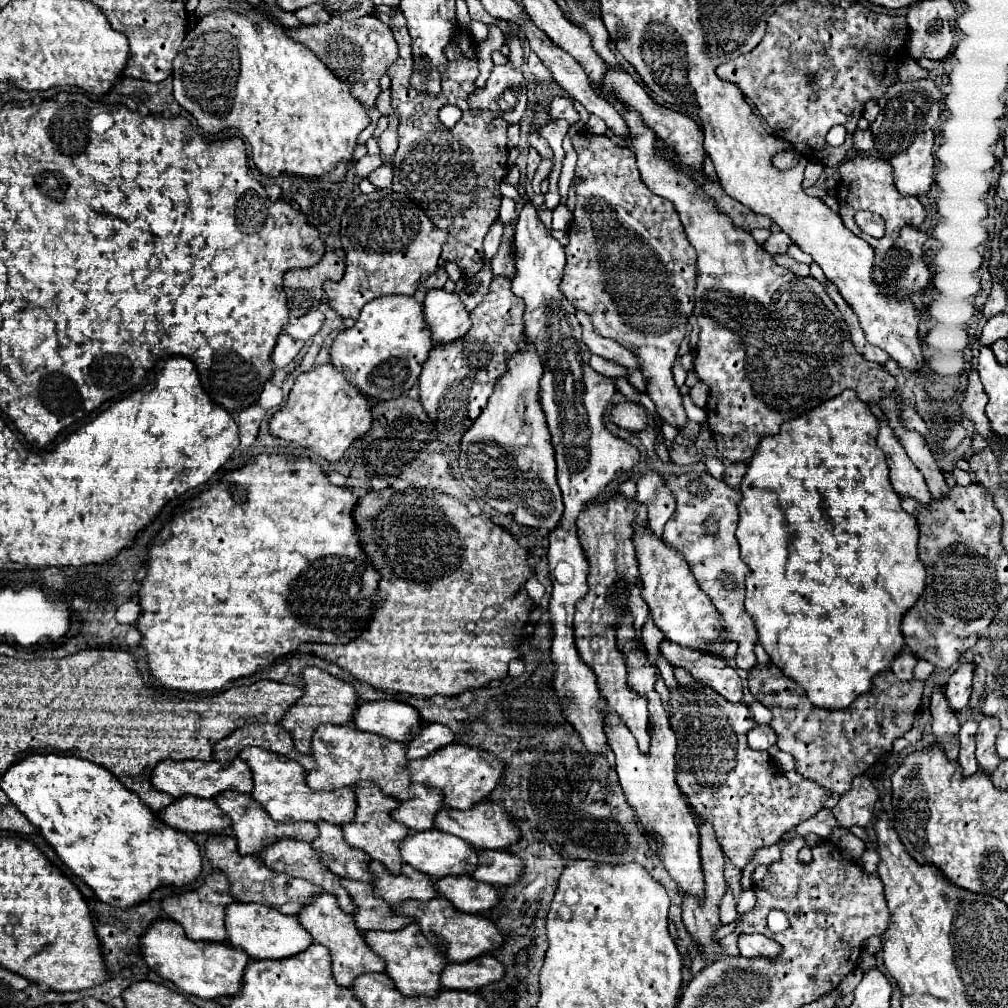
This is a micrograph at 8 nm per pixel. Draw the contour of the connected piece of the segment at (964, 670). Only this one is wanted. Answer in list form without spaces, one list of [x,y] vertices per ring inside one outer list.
[[[963,663],[963,665],[959,665],[959,669],[947,681],[945,697],[947,697],[947,703],[951,705],[951,709],[955,713],[961,711],[963,707],[967,707],[967,703],[969,703],[973,669],[975,669],[975,663]]]

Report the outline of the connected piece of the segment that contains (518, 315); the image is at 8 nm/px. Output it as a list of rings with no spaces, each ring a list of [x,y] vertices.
[[[511,279],[491,281],[483,303],[471,313],[473,327],[459,343],[437,343],[419,377],[421,405],[437,427],[439,441],[457,445],[467,427],[479,417],[493,393],[495,381],[505,373],[505,351],[515,353],[523,335],[523,301],[511,291]]]

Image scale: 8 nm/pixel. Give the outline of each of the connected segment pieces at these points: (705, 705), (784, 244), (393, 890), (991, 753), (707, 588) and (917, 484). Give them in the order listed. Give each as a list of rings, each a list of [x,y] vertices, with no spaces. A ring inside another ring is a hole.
[[[695,681],[691,687],[677,683],[677,689],[669,691],[669,705],[669,721],[679,743],[679,755],[675,755],[675,759],[679,759],[679,789],[689,797],[697,815],[713,825],[723,853],[735,867],[743,869],[753,859],[757,849],[775,845],[785,831],[813,817],[829,797],[825,789],[811,783],[809,779],[801,783],[789,783],[785,773],[775,767],[767,751],[755,751],[747,747],[747,731],[755,725],[755,721],[751,719],[749,707],[745,703],[729,703],[705,683]]]
[[[775,231],[775,233],[771,233],[769,239],[763,243],[763,249],[765,249],[769,255],[779,255],[779,253],[786,253],[789,245],[793,245],[791,239],[789,239],[789,235],[783,233],[783,231]]]
[[[371,861],[373,871],[373,887],[375,895],[385,899],[389,905],[399,905],[407,899],[427,901],[439,895],[435,891],[435,881],[421,871],[415,871],[411,865],[403,865],[401,875],[393,875],[383,863]]]
[[[983,717],[981,719],[979,729],[977,729],[977,751],[975,751],[975,757],[977,757],[979,769],[983,773],[995,771],[995,767],[1001,763],[999,755],[995,753],[995,737],[997,737],[999,731],[1001,731],[999,719],[995,719],[995,717]]]
[[[707,471],[703,473],[683,473],[683,475],[671,475],[667,479],[669,491],[675,493],[677,507],[671,519],[665,523],[663,541],[675,549],[679,549],[693,573],[693,577],[699,583],[699,589],[707,593],[707,597],[713,601],[715,609],[723,617],[723,629],[727,631],[729,639],[735,639],[739,643],[737,651],[737,667],[751,669],[755,665],[755,641],[757,631],[755,623],[745,611],[745,575],[749,573],[749,567],[741,561],[739,555],[739,543],[735,539],[737,529],[737,503],[741,499],[741,493],[729,487],[727,483],[715,479]]]
[[[881,421],[881,429],[877,435],[877,445],[887,457],[889,465],[889,479],[899,497],[913,497],[921,505],[931,505],[931,493],[927,489],[927,483],[921,475],[921,471],[913,465],[907,451],[899,443],[899,439],[893,435],[891,427]]]

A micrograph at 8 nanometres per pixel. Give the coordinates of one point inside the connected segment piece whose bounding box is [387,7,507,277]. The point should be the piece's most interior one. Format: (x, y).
(454, 175)

